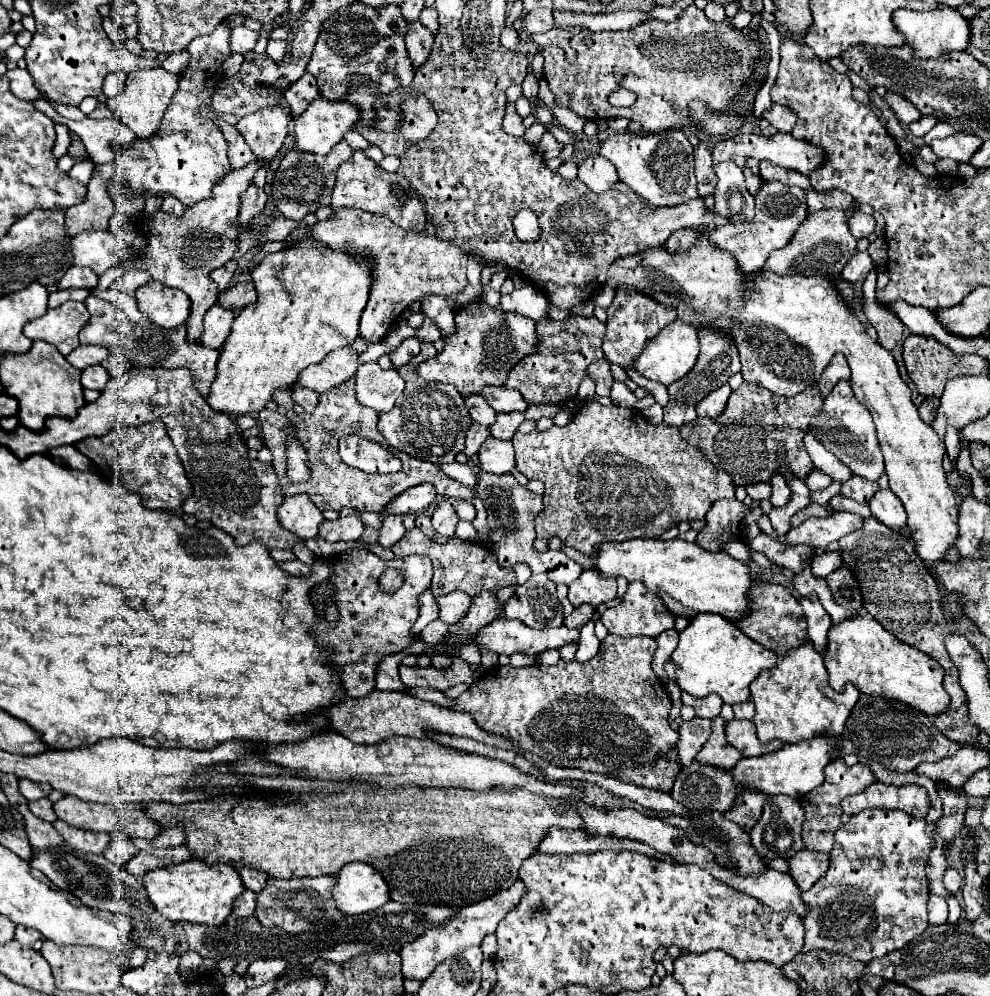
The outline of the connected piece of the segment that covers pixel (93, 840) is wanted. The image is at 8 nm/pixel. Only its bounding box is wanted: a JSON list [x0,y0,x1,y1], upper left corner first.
[53,820,111,854]

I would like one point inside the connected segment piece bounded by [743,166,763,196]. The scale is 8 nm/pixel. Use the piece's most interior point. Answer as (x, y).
(754, 181)

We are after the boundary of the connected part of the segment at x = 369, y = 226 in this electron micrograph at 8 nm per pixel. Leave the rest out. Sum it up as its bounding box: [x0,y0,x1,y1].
[309,208,467,342]

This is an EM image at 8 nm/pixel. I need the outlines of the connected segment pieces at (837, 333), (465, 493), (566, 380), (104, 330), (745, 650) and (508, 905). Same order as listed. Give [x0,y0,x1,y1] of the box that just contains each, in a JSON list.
[[607,240,957,564],[257,378,475,512],[505,316,605,404],[79,296,219,398],[671,614,777,704],[399,880,525,980]]

